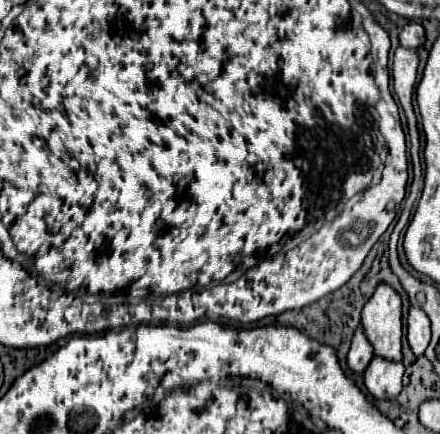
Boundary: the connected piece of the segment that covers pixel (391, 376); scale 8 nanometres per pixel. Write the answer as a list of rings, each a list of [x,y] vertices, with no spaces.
[[[374,356],[364,372],[364,384],[374,398],[396,398],[402,390],[404,364]]]

